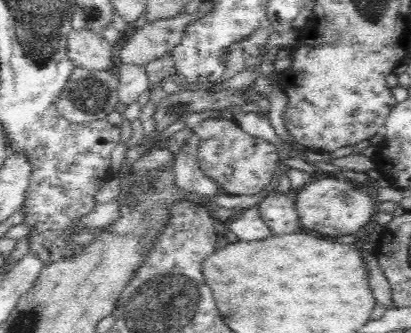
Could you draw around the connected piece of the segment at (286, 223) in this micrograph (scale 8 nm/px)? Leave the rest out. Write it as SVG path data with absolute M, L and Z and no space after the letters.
M277 189L259 203L260 217L274 236L299 232L299 215L295 206L297 192L290 190L288 194L284 194Z

